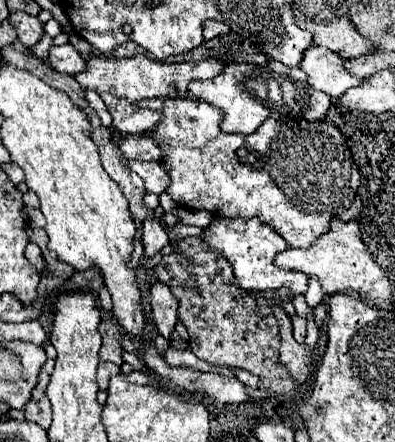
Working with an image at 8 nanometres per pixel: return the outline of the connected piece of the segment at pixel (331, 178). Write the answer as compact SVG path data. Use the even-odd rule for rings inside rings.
M145 98L139 102L139 108L149 108L155 112L159 110L161 114L159 122L151 128L151 136L163 152L161 164L171 178L167 194L183 208L203 208L209 214L219 214L223 218L257 216L261 222L269 224L279 236L283 236L289 248L311 248L311 244L315 244L327 232L329 220L343 214L357 194L361 178L359 170L351 158L345 136L331 122L267 118L253 134L223 134L219 132L221 112L201 100Z

